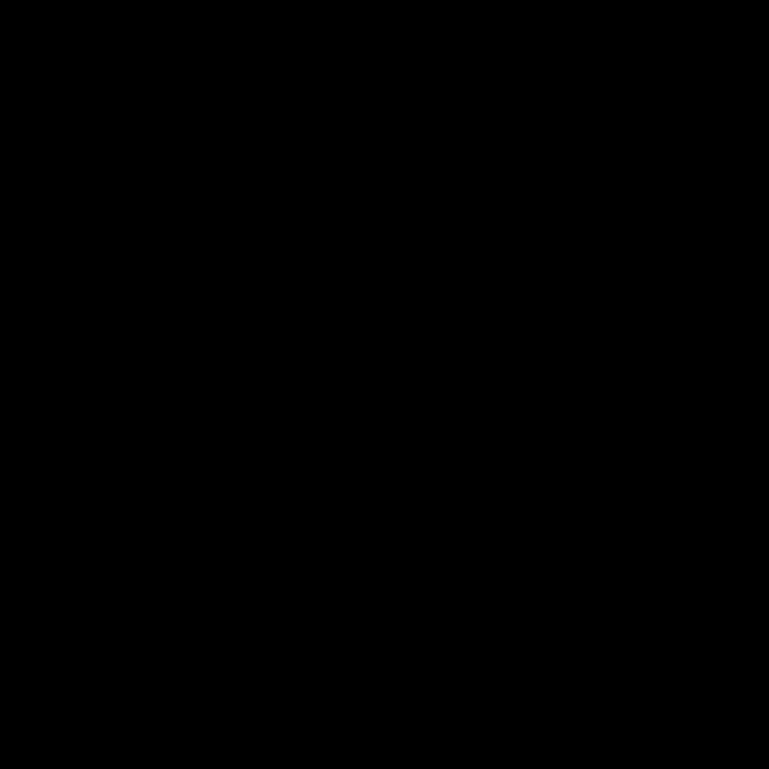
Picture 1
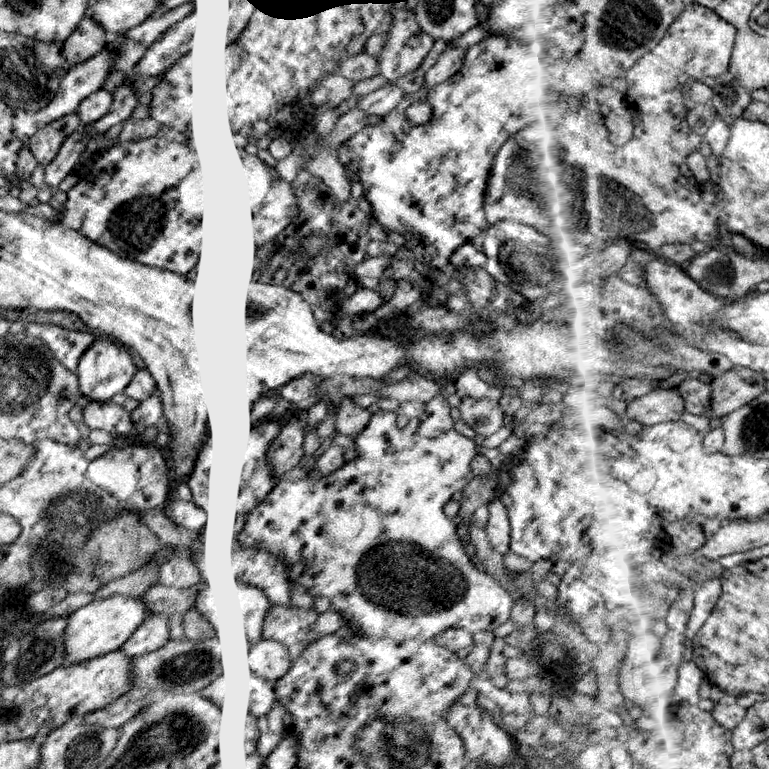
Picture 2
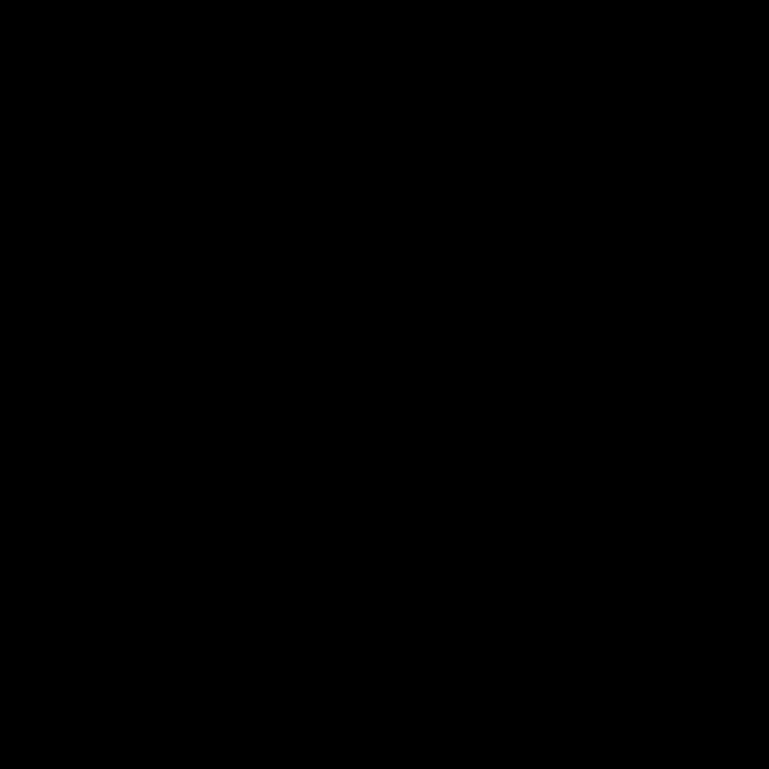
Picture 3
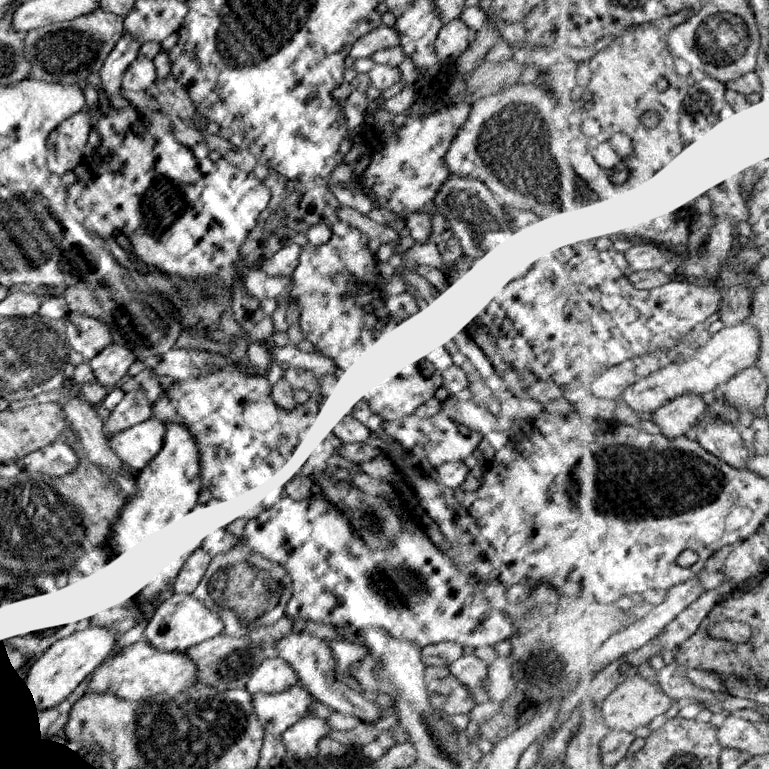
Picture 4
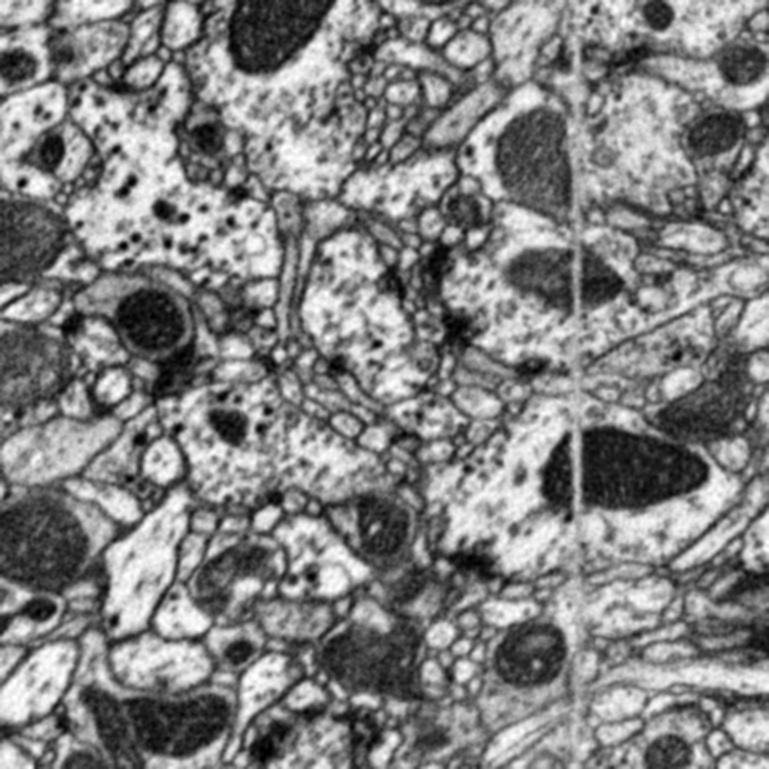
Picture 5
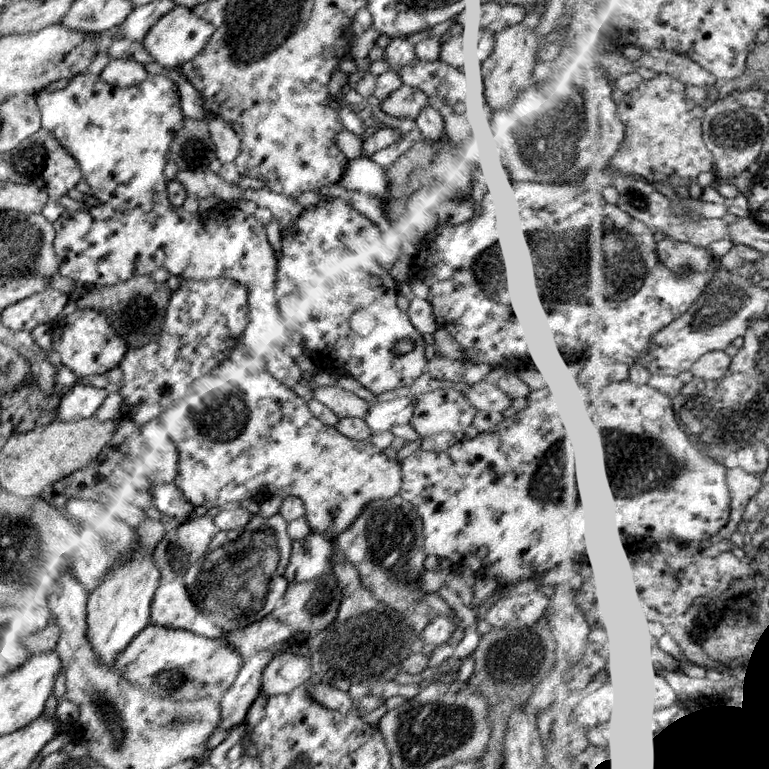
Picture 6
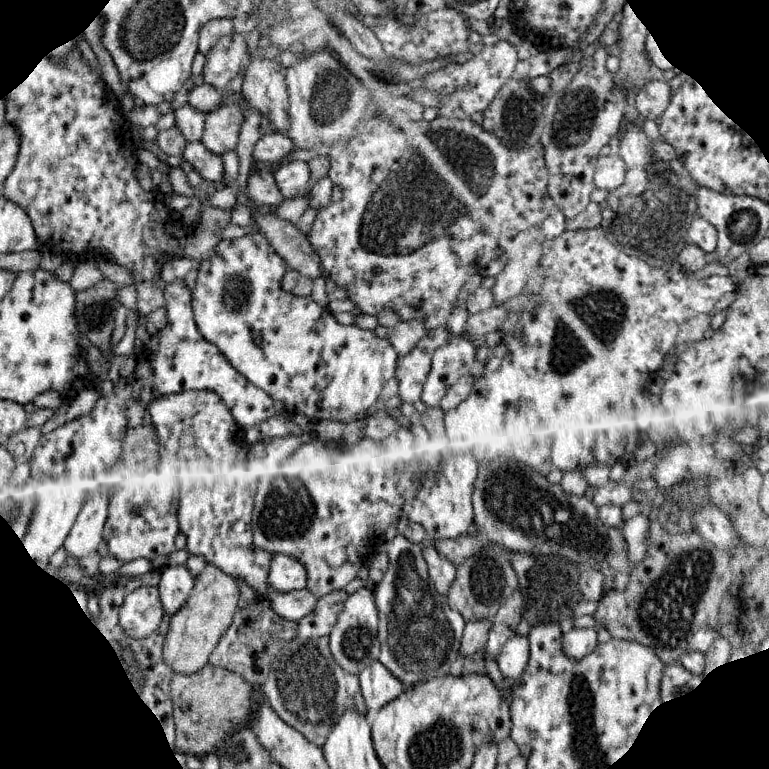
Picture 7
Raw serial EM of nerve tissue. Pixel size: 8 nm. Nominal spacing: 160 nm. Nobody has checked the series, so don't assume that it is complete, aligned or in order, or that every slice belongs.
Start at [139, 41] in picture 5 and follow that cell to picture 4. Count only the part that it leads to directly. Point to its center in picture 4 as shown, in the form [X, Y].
[126, 50]

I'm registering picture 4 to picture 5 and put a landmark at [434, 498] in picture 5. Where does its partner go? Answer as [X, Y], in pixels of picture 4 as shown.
[443, 511]

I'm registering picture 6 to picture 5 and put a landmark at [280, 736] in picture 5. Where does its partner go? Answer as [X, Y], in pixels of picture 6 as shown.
[280, 731]

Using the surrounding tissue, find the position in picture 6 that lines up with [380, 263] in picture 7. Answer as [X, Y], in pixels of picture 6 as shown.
[461, 291]

